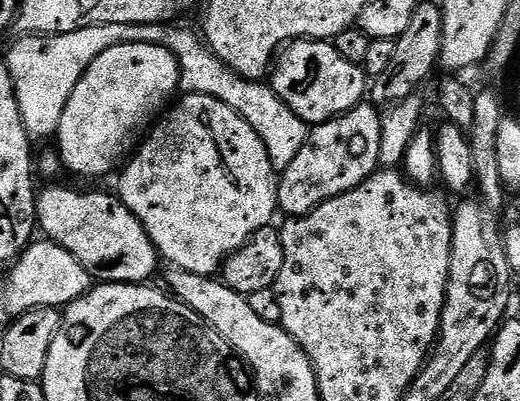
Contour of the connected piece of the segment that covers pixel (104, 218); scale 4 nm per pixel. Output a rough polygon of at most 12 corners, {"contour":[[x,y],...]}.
{"contour":[[52,184],[43,237],[100,282],[147,283],[161,265],[146,228],[108,194]]}

